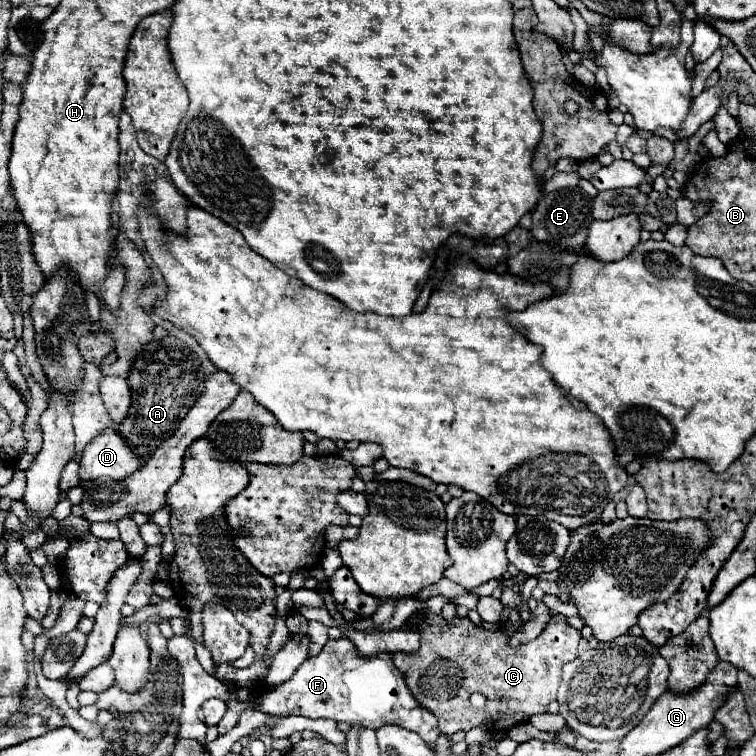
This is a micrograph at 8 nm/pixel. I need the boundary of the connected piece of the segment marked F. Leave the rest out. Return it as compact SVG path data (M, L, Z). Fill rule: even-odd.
M342 636L338 640L328 640L328 644L320 650L320 654L308 658L294 676L278 688L270 688L258 700L258 708L268 714L302 714L308 718L332 718L336 722L360 724L366 728L380 728L384 722L400 724L416 734L434 748L434 742L440 734L438 720L432 712L420 706L414 696L408 692L404 674L394 666L388 654L374 656L372 668L368 658L356 656L356 648L352 642ZM350 670L358 670L358 688L346 684L346 674Z

